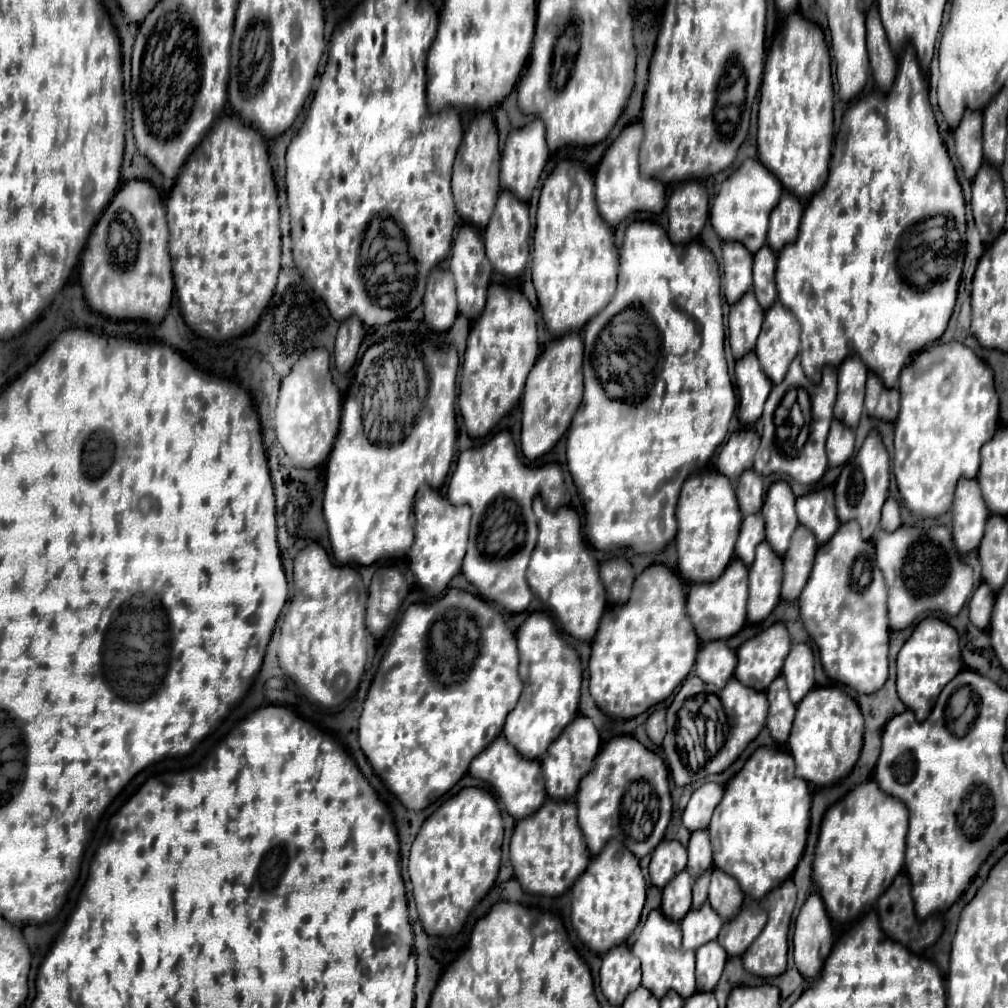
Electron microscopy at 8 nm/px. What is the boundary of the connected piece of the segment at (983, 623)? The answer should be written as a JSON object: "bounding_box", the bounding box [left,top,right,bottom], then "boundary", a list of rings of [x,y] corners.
{"bounding_box":[969,582,995,630],"boundary":[[[981,582],[969,602],[969,618],[977,628],[985,630],[989,626],[993,602],[995,602],[995,594],[991,586],[987,586],[987,582]]]}

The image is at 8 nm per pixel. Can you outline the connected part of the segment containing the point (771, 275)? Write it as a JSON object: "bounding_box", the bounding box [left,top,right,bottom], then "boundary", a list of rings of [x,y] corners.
{"bounding_box":[753,246,777,310],"boundary":[[[763,246],[759,254],[753,254],[753,292],[765,310],[777,298],[775,262],[777,262],[777,254],[769,246]]]}

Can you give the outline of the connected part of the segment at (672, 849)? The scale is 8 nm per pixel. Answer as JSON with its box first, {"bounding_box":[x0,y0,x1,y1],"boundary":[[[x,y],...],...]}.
{"bounding_box":[651,840,687,888],"boundary":[[[661,840],[651,854],[651,882],[663,888],[679,870],[687,866],[687,848],[679,840]]]}

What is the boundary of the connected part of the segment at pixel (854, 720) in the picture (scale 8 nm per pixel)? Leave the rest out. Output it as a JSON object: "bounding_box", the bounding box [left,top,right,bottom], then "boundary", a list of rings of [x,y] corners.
{"bounding_box":[787,688,865,786],"boundary":[[[811,688],[811,694],[807,694],[807,698],[803,698],[797,706],[793,730],[787,740],[789,752],[797,764],[797,776],[815,786],[827,786],[845,778],[861,754],[863,722],[865,718],[861,708],[841,688]]]}

